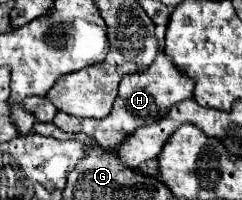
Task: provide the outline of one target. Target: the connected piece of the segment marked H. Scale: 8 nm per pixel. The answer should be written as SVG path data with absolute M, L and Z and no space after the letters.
M161 52L155 58L155 64L151 64L151 68L147 68L147 72L131 74L131 76L125 76L121 80L119 96L117 96L109 116L95 120L95 118L77 118L77 116L71 116L71 114L57 112L53 122L65 132L83 132L83 134L95 138L105 150L117 152L121 148L121 144L127 140L129 134L133 134L141 126L163 120L167 116L167 112L177 102L187 100L187 98L193 98L193 80L189 76L183 76L171 64L171 60L167 60L167 56L163 56L163 52Z

